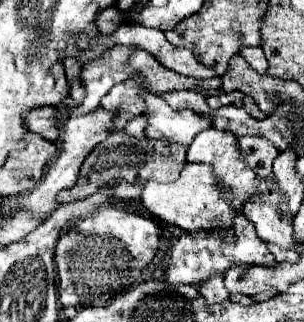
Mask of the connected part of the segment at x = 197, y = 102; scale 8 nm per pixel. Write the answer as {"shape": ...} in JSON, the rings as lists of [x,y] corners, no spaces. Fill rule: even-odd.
{"shape":[[[172,91],[172,93],[166,93],[164,95],[164,101],[176,109],[176,111],[184,111],[184,109],[192,109],[196,113],[206,113],[210,115],[210,107],[206,105],[206,99],[204,95],[200,93],[194,93],[194,91]]]}

